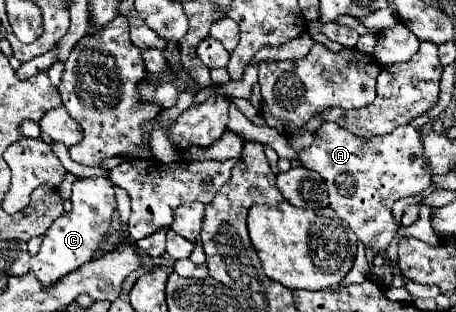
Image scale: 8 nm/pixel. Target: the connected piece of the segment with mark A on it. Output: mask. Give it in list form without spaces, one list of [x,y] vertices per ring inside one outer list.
[[[326,122],[314,132],[312,146],[300,152],[300,162],[324,178],[330,206],[374,254],[386,252],[400,230],[400,224],[392,214],[392,204],[402,196],[420,194],[432,182],[422,136],[412,126],[396,128],[392,134],[364,140],[334,122]]]

